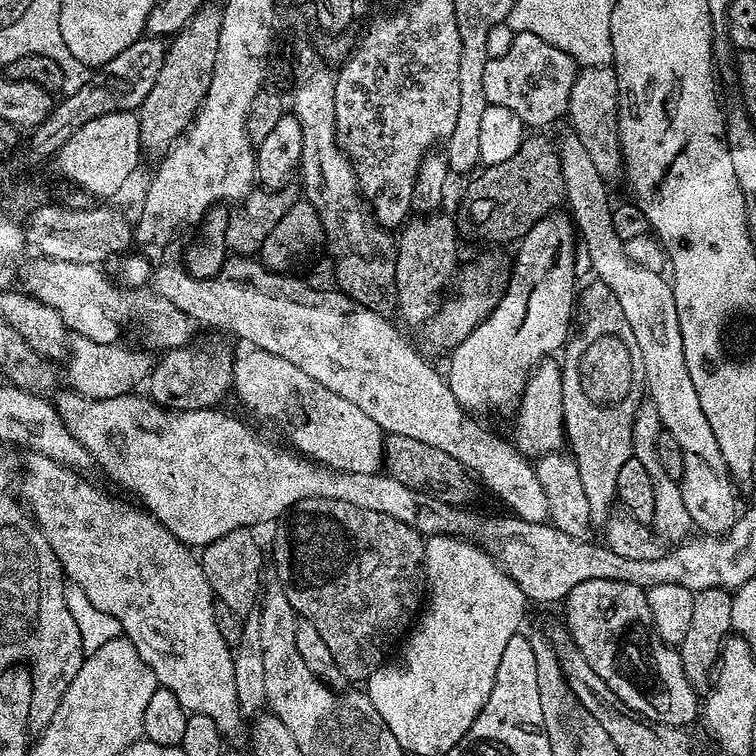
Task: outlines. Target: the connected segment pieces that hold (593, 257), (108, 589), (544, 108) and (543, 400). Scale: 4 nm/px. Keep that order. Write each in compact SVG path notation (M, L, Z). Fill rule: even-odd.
M571 130L565 132L565 136L558 140L564 195L583 251L584 248L588 251L588 260L596 271L595 279L607 285L618 298L618 304L630 322L630 330L634 330L634 338L638 338L647 395L660 415L663 431L674 437L682 450L684 474L678 483L692 527L706 536L722 536L732 530L738 517L736 488L732 485L734 477L728 471L726 458L722 458L722 446L718 446L718 438L708 421L687 366L674 290L663 275L646 270L626 256L625 240L618 238L614 230L613 209L608 204L609 185L599 176L593 159L576 133Z
M32 454L27 458L22 464L18 496L42 534L46 534L46 542L50 542L65 577L84 591L99 612L119 622L121 633L138 650L146 666L154 670L159 687L170 690L190 714L206 714L206 718L214 718L221 732L231 734L242 719L234 684L234 652L214 622L217 599L197 553L174 538L147 511L111 500L102 489L83 480L77 469L45 456Z
M515 33L510 50L502 57L494 57L486 62L486 71L482 73L482 90L486 90L486 98L494 106L506 106L525 126L532 130L544 130L547 124L555 120L562 121L568 115L568 99L573 89L578 65L566 50L558 50L558 46L550 46L550 42L542 42L538 34Z
M545 358L536 365L532 378L520 395L520 403L515 409L516 425L512 428L511 443L522 455L529 458L551 456L559 453L566 444L564 428L564 402L562 388L564 374L555 359ZM562 447L563 448L560 448Z

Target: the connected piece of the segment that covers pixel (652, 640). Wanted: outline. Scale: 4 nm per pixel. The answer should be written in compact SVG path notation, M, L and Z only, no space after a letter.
M594 578L574 586L566 597L567 604L566 627L578 650L631 712L653 724L683 730L696 716L698 720L701 697L686 678L679 651L658 634L645 589L630 582Z

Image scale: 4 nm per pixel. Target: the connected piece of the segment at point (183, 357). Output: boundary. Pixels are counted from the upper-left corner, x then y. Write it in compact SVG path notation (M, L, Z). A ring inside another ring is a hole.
M212 344L209 348L174 348L163 353L161 360L155 361L150 377L152 384L151 399L164 408L170 408L177 412L197 411L200 408L213 408L223 405L220 404L227 398L228 392L233 391L232 386L232 365L234 363L234 352L231 352L224 344Z

